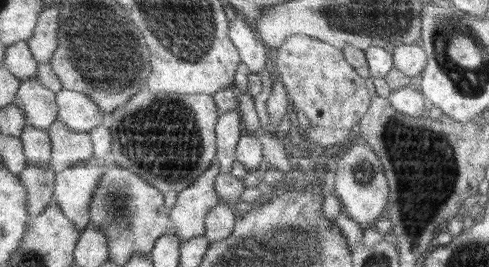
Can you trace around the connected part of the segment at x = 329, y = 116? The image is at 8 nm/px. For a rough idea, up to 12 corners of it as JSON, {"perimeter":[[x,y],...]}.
{"perimeter":[[292,35],[277,77],[310,125],[357,129],[370,90],[342,49]]}

